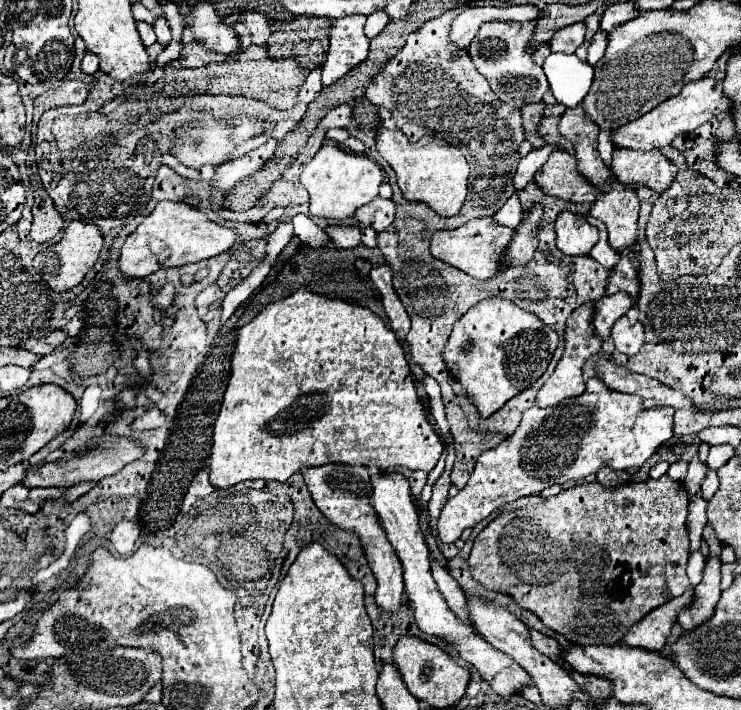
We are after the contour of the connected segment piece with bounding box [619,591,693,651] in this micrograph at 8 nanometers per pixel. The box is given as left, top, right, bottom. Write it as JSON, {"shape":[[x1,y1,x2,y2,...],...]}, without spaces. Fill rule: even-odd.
{"shape":[[687,591,683,593,683,597,675,597,663,603,661,607,645,615,645,619,641,619,639,623,633,623,631,629,619,641,619,645,659,651,671,633,671,625,677,619,677,613,685,609,691,603,691,599,693,599,693,593]]}

